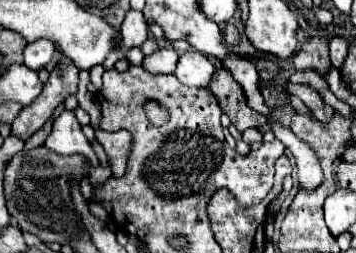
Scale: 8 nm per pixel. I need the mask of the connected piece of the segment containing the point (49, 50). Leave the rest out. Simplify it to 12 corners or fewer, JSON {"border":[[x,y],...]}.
{"border":[[38,40],[24,48],[24,64],[40,70],[50,64],[54,44]]}

